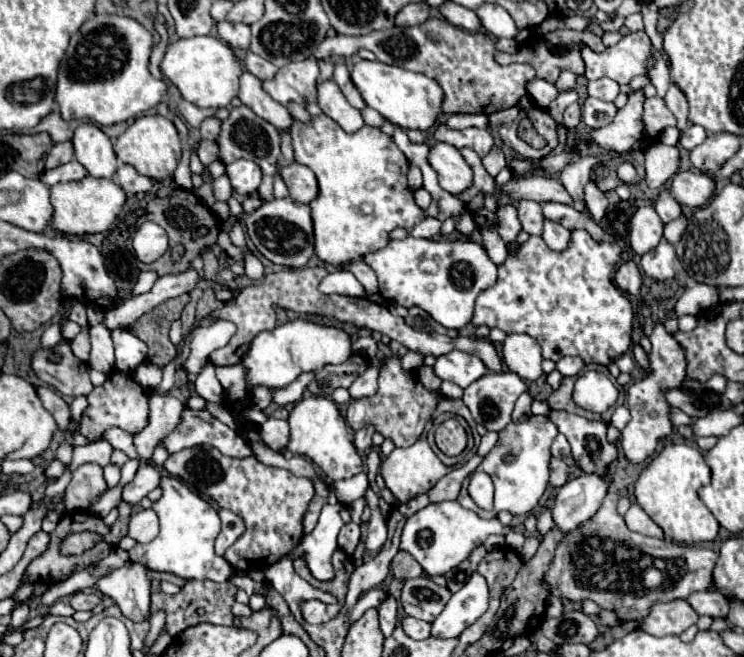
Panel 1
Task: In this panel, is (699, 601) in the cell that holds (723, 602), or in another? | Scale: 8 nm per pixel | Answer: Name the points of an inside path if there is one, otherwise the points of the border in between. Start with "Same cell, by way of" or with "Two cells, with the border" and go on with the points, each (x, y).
Same cell, by way of (711, 597)

